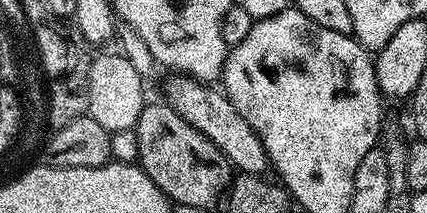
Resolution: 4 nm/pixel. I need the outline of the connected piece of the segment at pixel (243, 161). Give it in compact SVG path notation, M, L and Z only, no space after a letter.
M173 73L168 77L170 79L165 83L164 98L169 106L175 109L175 113L179 113L179 117L183 117L195 129L199 129L199 133L206 135L219 149L219 153L227 157L232 167L243 175L264 176L270 170L269 155L265 151L263 141L259 141L255 129L251 129L251 125L243 121L239 109L231 105L224 90L201 83L192 79L190 75Z

